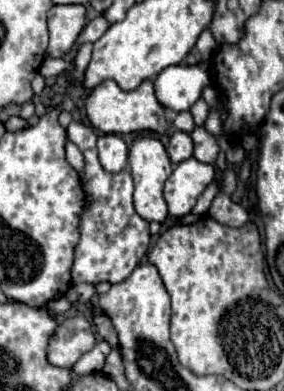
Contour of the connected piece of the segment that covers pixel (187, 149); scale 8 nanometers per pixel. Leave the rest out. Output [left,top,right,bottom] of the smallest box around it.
[167,130,193,164]

